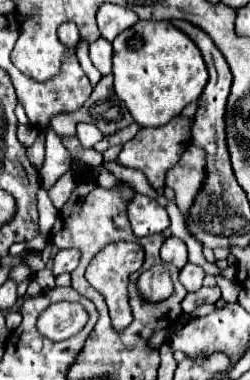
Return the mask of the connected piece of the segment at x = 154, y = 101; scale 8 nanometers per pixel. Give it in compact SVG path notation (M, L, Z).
M139 20L113 40L113 76L115 94L127 104L131 116L143 128L163 126L179 116L187 104L201 96L207 84L207 68L199 48L187 34L165 20Z

